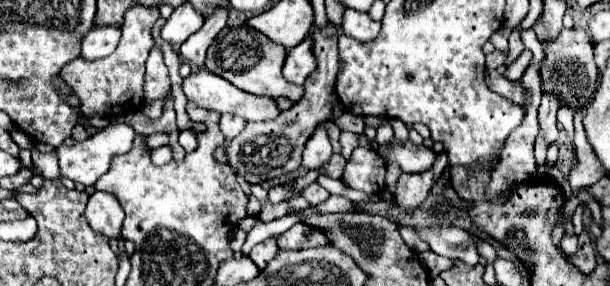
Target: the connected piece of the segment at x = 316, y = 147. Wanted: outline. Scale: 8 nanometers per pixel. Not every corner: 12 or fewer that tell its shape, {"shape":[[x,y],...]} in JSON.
{"shape":[[319,126],[309,138],[303,168],[315,170],[331,158],[329,134]]}

